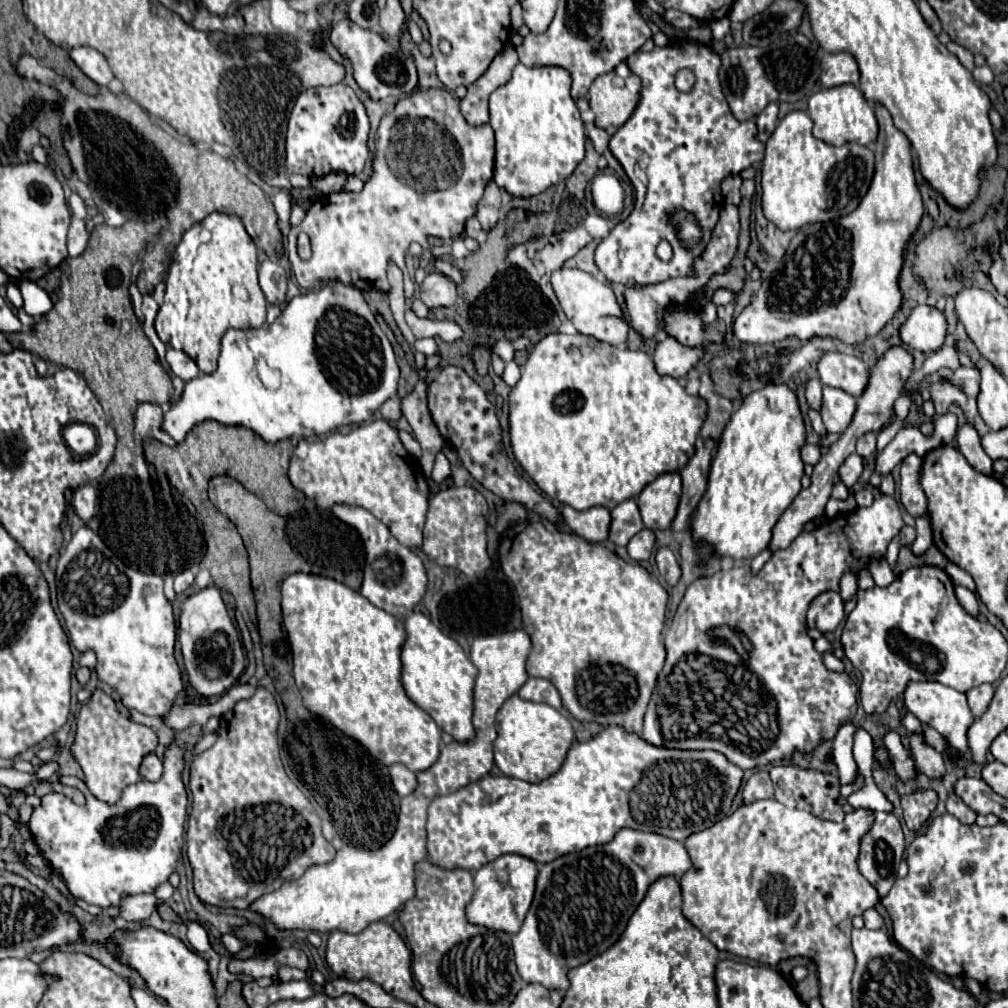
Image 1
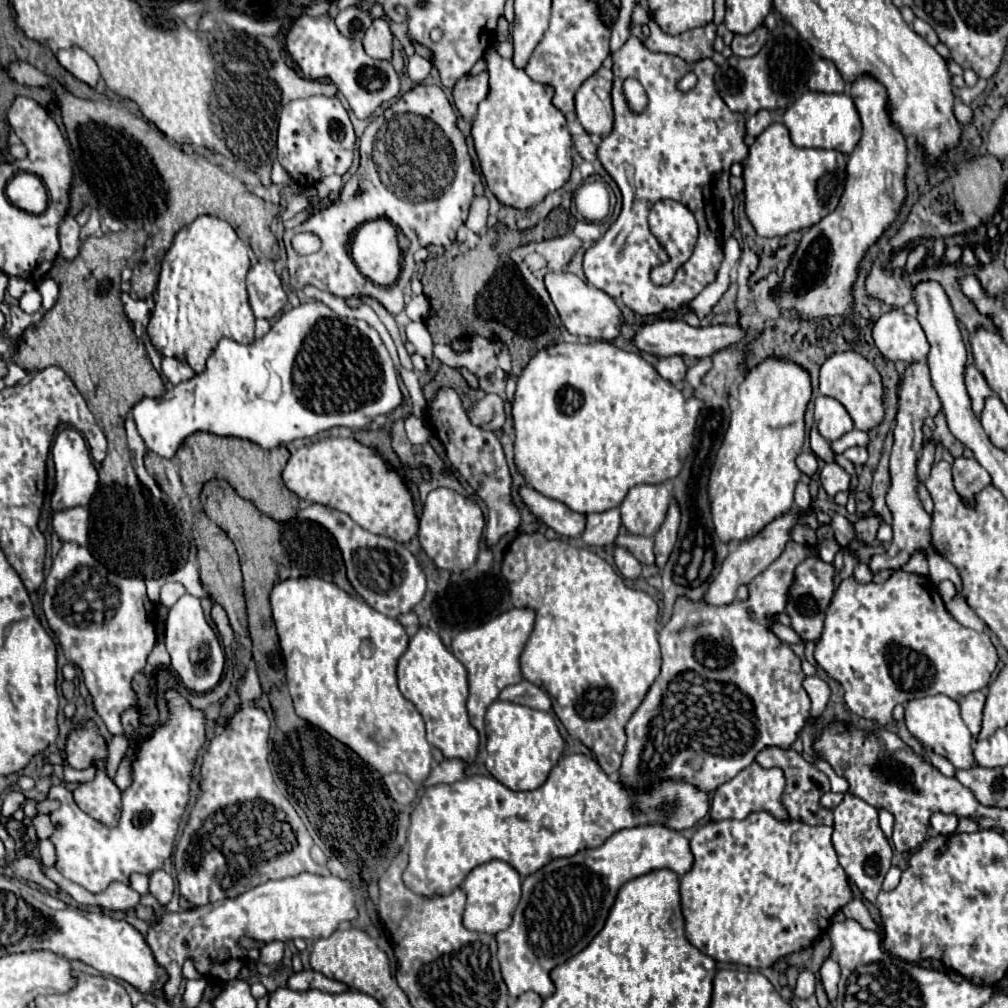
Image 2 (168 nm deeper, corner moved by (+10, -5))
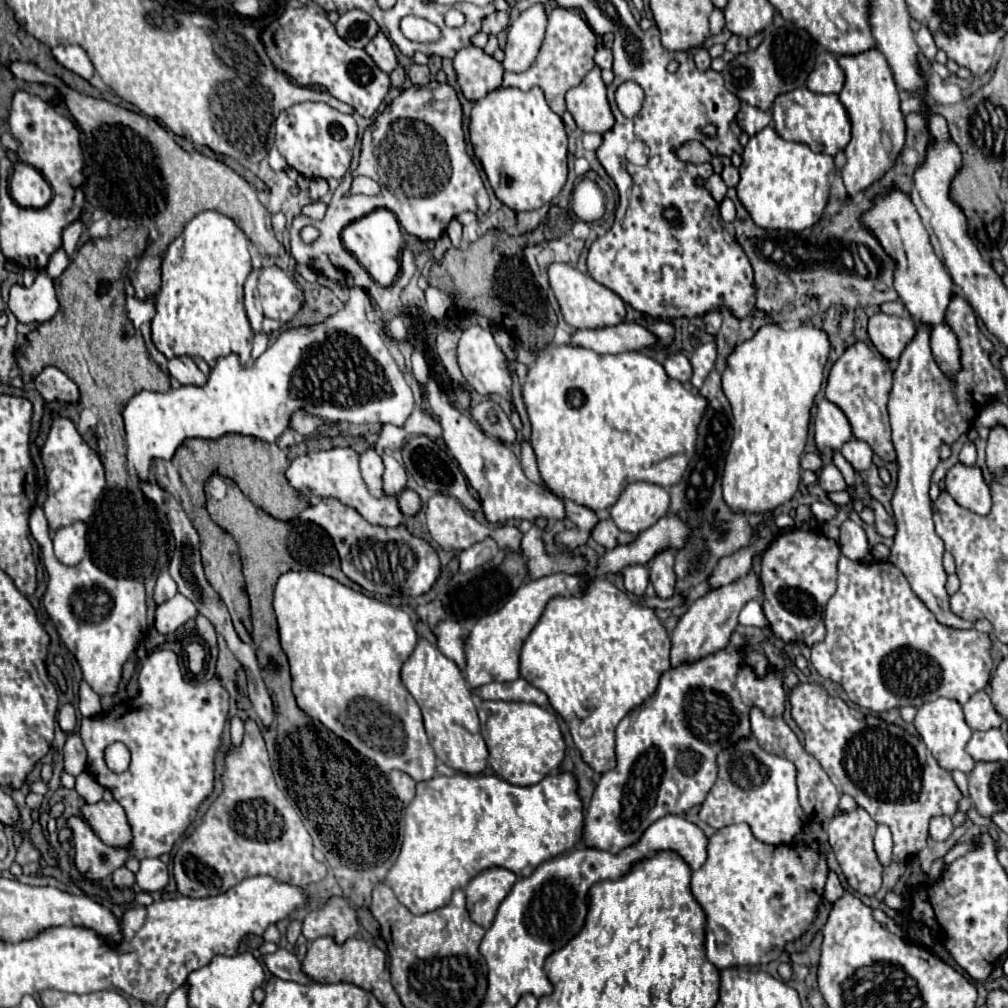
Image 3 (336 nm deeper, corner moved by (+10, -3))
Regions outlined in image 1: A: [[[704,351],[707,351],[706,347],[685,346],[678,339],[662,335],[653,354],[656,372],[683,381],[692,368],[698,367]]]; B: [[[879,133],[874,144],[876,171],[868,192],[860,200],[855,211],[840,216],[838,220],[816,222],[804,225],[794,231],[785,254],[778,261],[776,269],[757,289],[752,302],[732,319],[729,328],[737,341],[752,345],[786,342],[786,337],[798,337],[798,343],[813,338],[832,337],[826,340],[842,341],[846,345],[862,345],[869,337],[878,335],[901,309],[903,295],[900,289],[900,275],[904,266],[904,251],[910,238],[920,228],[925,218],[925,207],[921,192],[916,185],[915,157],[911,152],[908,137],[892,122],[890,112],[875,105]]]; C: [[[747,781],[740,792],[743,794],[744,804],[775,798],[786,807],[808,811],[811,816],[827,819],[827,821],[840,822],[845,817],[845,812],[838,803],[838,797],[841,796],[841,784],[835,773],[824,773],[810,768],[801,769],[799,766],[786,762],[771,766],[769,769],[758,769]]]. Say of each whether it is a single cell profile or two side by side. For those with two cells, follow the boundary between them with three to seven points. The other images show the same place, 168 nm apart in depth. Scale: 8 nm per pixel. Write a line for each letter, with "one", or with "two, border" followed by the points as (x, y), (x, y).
A: one
B: one
C: two, border (768, 769), (772, 783), (775, 797)

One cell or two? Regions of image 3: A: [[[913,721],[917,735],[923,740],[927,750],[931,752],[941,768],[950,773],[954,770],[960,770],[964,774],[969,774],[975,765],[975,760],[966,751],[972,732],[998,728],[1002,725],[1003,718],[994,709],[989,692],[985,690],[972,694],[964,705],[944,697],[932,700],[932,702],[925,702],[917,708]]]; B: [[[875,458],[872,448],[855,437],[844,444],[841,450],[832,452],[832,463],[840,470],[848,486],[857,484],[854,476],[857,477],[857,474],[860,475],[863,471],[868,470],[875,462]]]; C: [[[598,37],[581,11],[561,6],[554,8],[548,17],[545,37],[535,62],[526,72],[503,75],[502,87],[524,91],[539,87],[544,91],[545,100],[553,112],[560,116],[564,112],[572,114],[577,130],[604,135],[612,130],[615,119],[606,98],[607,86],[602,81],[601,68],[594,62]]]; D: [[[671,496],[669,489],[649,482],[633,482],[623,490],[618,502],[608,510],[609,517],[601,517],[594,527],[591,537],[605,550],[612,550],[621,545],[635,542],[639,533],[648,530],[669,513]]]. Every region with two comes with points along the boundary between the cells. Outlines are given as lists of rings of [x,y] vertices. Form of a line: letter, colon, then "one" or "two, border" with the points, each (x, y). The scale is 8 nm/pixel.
A: two, border (962, 705), (965, 723), (972, 731)
B: two, border (838, 451), (848, 462), (856, 474)
C: two, border (594, 64), (581, 80), (564, 95), (567, 111)
D: two, border (609, 516), (623, 531), (638, 534)

